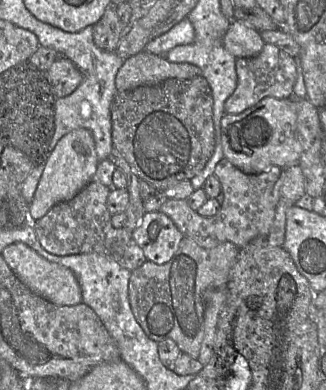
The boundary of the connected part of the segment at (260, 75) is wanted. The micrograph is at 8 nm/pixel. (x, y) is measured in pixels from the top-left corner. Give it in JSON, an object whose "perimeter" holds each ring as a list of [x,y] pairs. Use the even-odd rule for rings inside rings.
{"perimeter":[[[265,43],[262,51],[254,57],[236,58],[237,86],[224,105],[226,114],[239,114],[266,97],[285,99],[294,97],[293,88],[297,79],[297,59],[278,47]]]}

